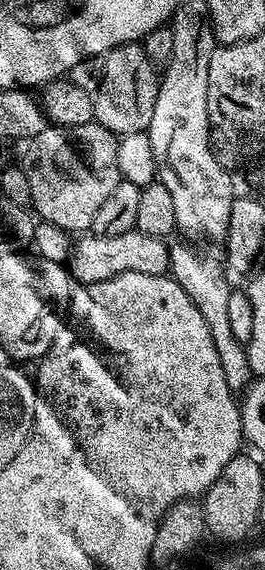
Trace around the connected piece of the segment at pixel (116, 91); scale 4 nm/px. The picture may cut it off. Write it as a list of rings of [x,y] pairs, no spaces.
[[[124,42],[104,55],[103,78],[93,95],[93,121],[115,135],[148,131],[151,112],[155,112],[159,74],[141,44]]]

